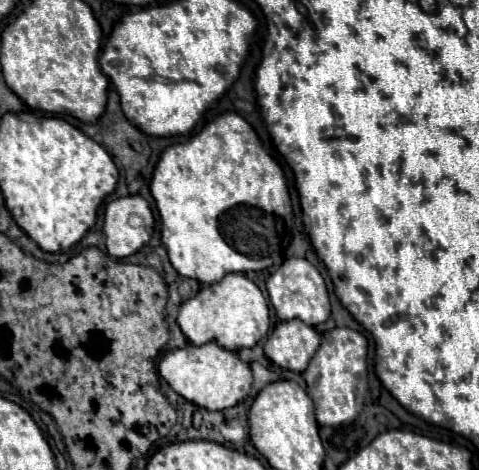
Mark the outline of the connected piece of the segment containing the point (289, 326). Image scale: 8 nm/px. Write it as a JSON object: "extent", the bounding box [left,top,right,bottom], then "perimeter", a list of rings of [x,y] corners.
{"extent":[265,318,321,372],"perimeter":[[[299,318],[279,322],[273,334],[265,342],[265,354],[281,368],[303,372],[319,348],[321,336],[313,326],[307,326]]]}

